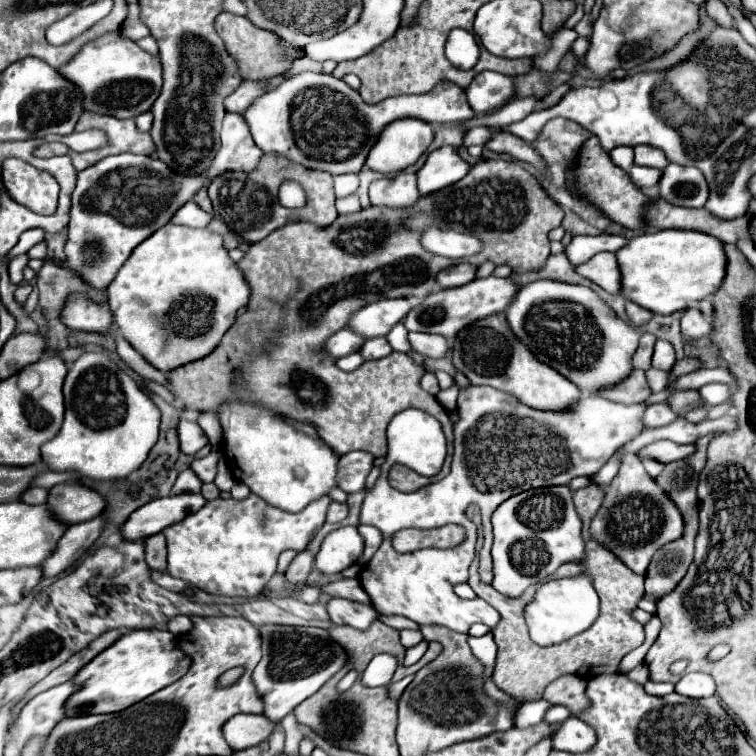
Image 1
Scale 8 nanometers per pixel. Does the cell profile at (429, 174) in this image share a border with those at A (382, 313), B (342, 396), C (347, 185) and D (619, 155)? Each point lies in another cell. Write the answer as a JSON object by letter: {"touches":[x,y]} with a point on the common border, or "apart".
{"A":"apart","B":{"touches":[447,185]},"C":"apart","D":"apart"}

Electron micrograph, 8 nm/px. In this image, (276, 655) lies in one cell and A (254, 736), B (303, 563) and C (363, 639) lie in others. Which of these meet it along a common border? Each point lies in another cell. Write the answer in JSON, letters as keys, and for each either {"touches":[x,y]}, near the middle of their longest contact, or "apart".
{"A":{"touches":[269,717]},"B":"apart","C":{"touches":[340,645]}}

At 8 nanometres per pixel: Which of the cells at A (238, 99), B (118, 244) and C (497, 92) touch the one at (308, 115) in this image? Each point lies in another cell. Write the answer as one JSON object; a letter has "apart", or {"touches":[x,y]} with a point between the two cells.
{"A":{"touches":[255,101]},"B":{"touches":[251,134]},"C":{"touches":[468,102]}}

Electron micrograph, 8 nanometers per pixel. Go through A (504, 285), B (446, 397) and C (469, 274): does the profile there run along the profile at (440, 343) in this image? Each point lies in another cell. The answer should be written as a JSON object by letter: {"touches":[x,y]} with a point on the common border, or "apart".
{"A":{"touches":[430,333]},"B":"apart","C":"apart"}

